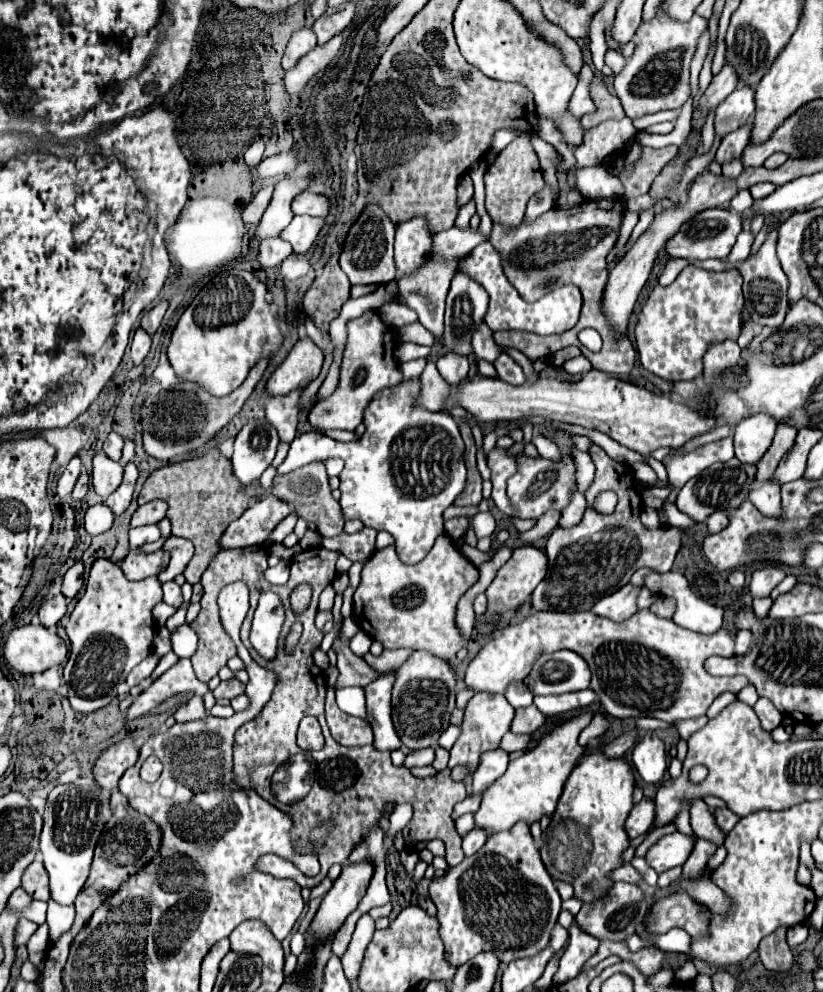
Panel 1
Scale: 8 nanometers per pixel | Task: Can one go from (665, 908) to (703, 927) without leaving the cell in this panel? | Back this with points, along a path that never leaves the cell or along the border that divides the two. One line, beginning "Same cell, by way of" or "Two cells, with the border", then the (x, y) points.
Same cell, by way of (666, 907), (679, 898)

